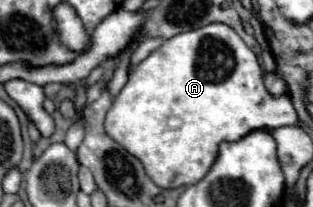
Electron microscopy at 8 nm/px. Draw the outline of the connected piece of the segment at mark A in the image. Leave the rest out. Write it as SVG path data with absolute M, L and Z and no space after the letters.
M211 23L201 29L179 33L167 39L147 59L129 71L129 79L121 93L115 97L107 119L105 131L127 153L137 157L145 173L161 189L187 187L205 177L217 157L221 141L237 141L255 129L277 129L283 125L297 125L297 113L287 95L273 97L263 83L263 71L255 53L243 39L223 23Z

